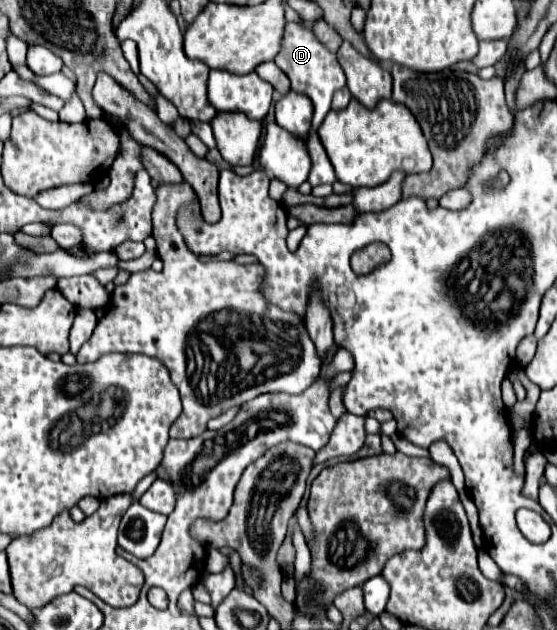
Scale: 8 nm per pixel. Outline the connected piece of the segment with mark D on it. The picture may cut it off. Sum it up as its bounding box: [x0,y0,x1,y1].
[275,22,345,130]

